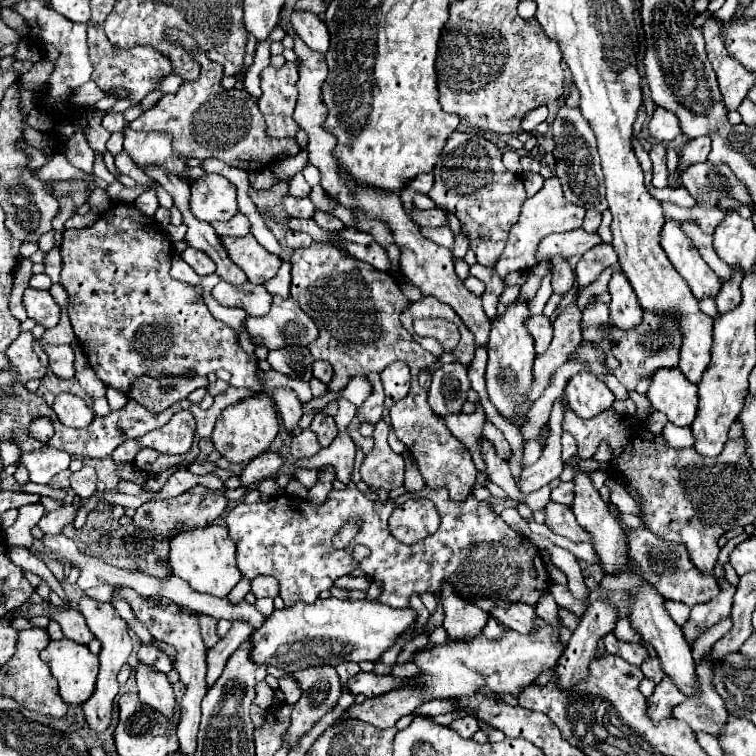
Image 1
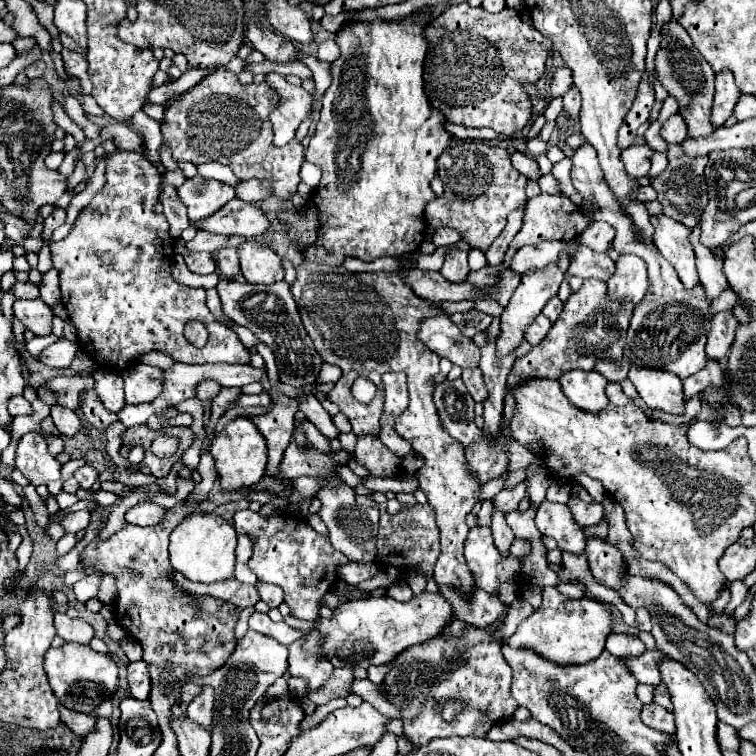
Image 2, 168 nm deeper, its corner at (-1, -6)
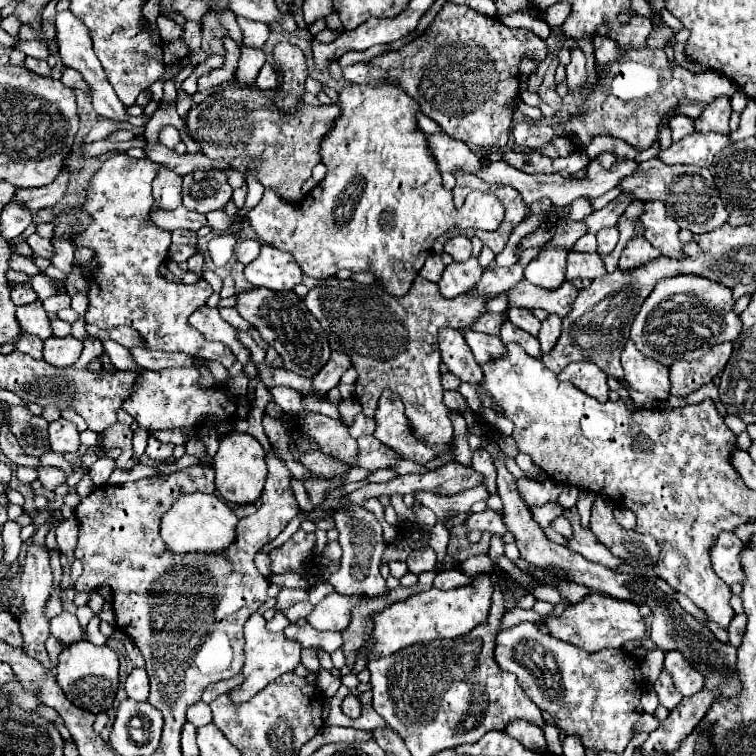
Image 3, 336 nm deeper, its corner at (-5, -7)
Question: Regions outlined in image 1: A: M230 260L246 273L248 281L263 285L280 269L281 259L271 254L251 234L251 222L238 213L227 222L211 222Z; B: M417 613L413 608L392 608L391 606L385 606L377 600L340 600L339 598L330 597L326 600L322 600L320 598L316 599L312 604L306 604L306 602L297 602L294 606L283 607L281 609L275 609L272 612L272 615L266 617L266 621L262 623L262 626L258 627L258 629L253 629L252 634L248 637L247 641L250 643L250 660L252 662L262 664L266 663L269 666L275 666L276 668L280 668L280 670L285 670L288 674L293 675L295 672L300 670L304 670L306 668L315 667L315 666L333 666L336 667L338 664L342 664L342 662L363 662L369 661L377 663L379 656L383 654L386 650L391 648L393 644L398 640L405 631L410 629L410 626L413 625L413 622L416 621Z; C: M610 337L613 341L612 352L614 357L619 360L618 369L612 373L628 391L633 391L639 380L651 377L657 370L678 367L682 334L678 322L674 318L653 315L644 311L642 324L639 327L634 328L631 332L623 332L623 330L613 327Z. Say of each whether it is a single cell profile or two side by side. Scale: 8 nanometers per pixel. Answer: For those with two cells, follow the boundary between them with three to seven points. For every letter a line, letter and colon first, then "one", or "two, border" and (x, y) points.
A: two, border (250, 233), (248, 232), (238, 237), (232, 235), (219, 237)
B: one
C: one

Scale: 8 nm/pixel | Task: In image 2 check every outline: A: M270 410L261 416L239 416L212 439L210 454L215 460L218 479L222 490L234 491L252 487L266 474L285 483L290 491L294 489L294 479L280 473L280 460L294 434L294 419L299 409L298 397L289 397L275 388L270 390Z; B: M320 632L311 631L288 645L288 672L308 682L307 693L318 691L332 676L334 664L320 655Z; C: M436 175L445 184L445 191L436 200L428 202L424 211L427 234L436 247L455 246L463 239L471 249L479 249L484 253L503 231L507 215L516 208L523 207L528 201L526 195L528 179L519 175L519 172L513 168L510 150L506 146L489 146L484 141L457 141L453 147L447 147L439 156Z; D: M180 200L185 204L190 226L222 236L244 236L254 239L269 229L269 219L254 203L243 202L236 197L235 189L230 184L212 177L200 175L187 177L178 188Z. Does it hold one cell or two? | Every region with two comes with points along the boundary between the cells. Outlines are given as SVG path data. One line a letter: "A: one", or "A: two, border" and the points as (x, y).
A: two, border (249, 417), (266, 443), (267, 461), (265, 473)
B: one
C: two, border (430, 236), (439, 227), (445, 226), (454, 229), (462, 238)
D: two, border (235, 198), (202, 220), (191, 222)

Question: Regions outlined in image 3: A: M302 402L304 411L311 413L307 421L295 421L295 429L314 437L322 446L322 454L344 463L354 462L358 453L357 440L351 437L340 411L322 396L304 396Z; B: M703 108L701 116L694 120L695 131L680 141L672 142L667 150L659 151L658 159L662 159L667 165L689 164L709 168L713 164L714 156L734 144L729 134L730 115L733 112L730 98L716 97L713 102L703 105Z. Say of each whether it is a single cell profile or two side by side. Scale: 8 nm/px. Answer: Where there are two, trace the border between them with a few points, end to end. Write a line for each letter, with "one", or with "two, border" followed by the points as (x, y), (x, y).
A: two, border (309, 411), (318, 411), (341, 420)
B: two, border (695, 130), (712, 131), (728, 133)

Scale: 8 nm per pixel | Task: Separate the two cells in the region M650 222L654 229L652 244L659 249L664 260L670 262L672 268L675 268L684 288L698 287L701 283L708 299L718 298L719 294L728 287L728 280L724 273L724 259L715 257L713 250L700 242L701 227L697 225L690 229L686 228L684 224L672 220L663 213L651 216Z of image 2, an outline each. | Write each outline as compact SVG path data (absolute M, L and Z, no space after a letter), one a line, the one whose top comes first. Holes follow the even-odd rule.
M663 213L651 216L650 222L654 229L652 244L659 249L664 260L675 268L684 288L698 287L700 279L695 251L690 243L691 230Z
M699 225L690 230L690 243L695 251L700 283L704 286L708 299L714 300L728 287L728 280L724 273L724 259L715 257L713 250L700 242L702 230Z

